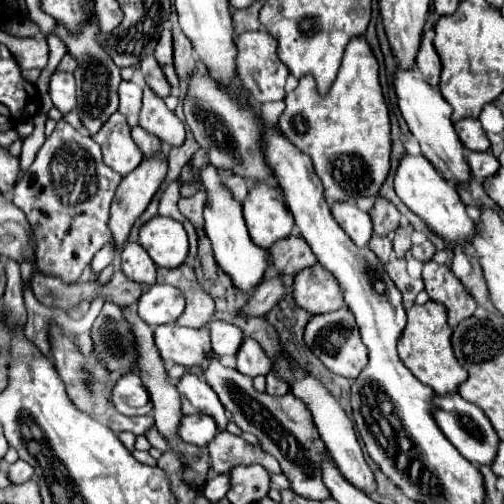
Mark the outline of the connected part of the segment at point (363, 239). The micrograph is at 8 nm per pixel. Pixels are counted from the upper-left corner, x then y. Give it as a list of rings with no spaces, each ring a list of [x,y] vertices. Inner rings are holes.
[[[333,204],[331,206],[333,218],[337,224],[345,230],[345,234],[359,246],[367,246],[373,236],[373,224],[371,216],[363,210],[359,210],[355,204]]]

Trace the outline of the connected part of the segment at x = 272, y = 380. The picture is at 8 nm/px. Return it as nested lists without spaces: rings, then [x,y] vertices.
[[[271,372],[271,374],[267,376],[267,394],[271,394],[271,396],[283,396],[283,394],[287,394],[287,392],[289,392],[289,386],[287,386],[283,380],[275,378],[275,374]]]

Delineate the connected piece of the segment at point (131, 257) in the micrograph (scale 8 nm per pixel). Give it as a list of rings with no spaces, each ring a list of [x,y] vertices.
[[[137,242],[125,244],[119,256],[121,256],[121,270],[125,272],[125,276],[129,276],[131,280],[137,280],[139,284],[145,284],[145,286],[155,284],[157,266],[141,244],[137,244]]]

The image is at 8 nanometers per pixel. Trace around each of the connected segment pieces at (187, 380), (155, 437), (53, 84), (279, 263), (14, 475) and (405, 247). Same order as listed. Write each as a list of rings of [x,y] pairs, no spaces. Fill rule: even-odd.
[[[185,374],[177,384],[183,402],[183,414],[209,414],[215,418],[219,430],[227,426],[227,414],[213,388],[197,374]]]
[[[151,428],[151,430],[147,432],[147,440],[149,440],[149,442],[151,442],[151,446],[153,446],[153,448],[157,448],[161,454],[165,454],[165,452],[167,452],[167,448],[169,448],[169,446],[167,446],[167,442],[165,442],[165,438],[163,438],[155,428]]]
[[[55,72],[49,82],[49,96],[53,100],[53,106],[67,114],[75,108],[75,80],[69,72]]]
[[[289,236],[283,240],[277,240],[273,248],[269,250],[271,264],[283,274],[283,276],[295,276],[303,268],[309,268],[317,262],[313,252],[309,252],[309,246],[301,236]]]
[[[17,460],[15,464],[9,466],[7,476],[9,476],[9,482],[11,484],[23,484],[23,482],[27,482],[27,480],[33,478],[33,468],[27,462]]]
[[[399,226],[395,236],[393,236],[393,252],[395,258],[405,258],[407,252],[411,250],[411,234],[413,226]]]

